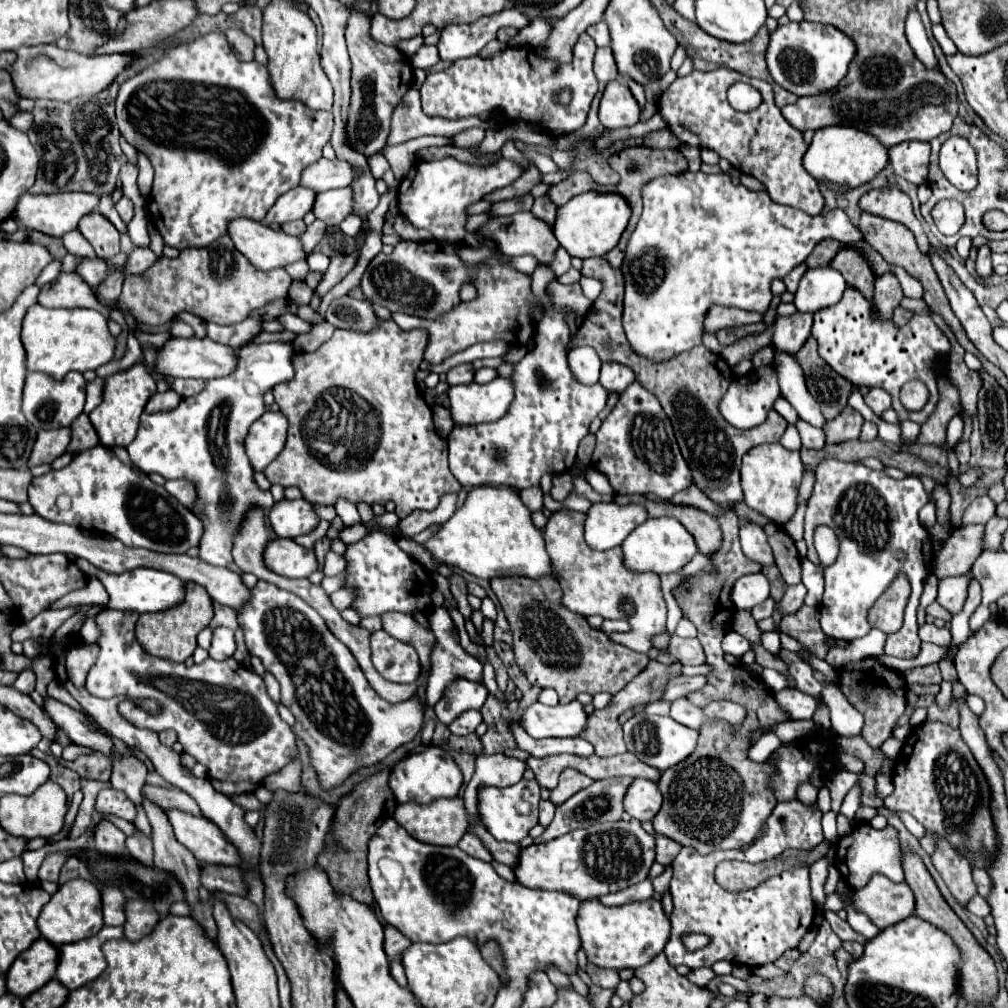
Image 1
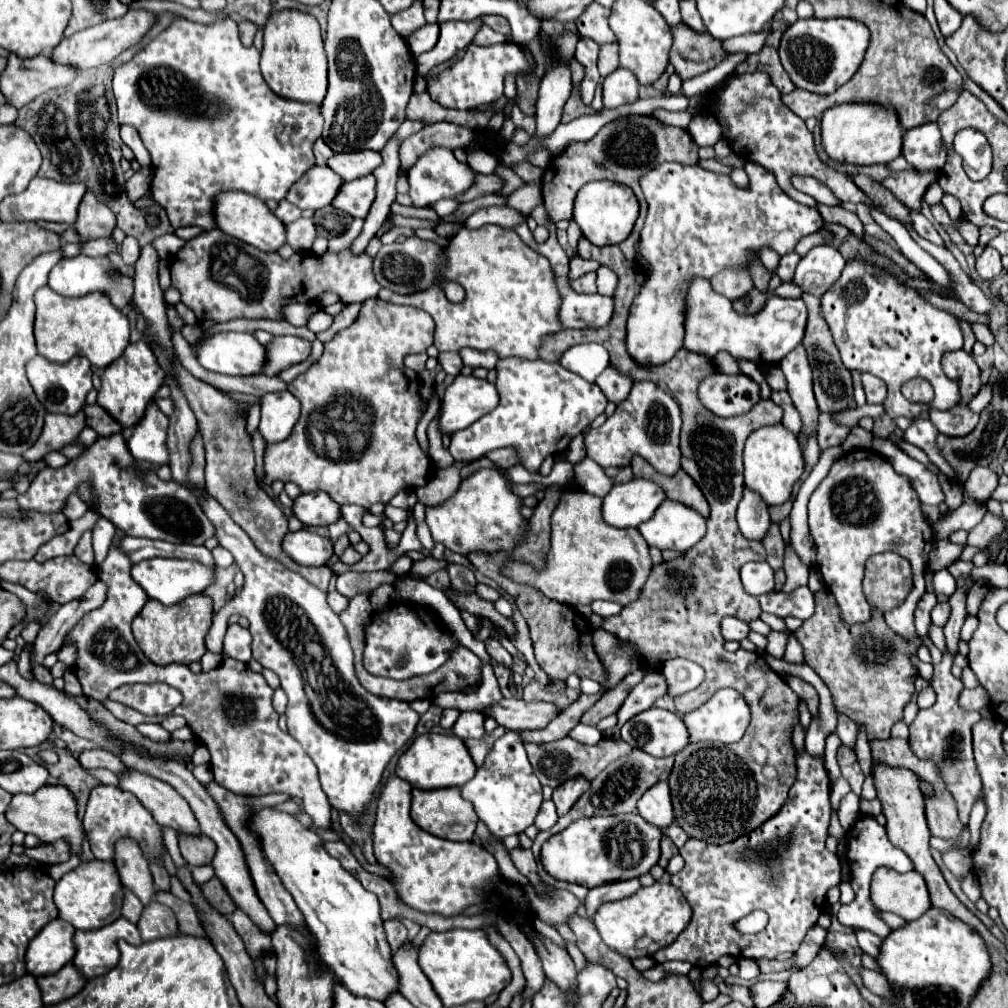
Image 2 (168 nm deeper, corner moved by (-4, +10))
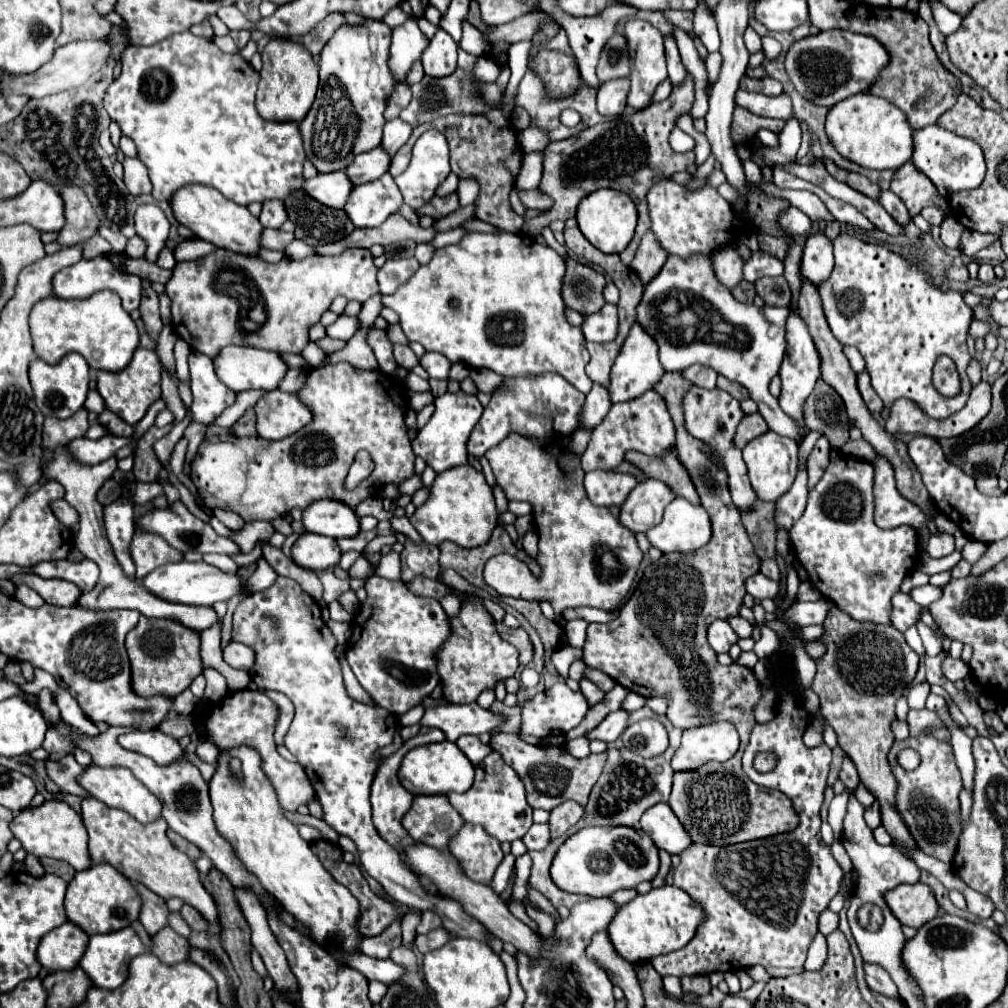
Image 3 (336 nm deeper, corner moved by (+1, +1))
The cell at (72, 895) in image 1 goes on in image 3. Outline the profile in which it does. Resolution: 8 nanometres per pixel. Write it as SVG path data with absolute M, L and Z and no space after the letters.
M99 863L75 873L71 883L67 885L65 913L67 921L81 927L87 935L109 933L127 927L131 921L139 917L139 895L117 869L113 869L107 863Z

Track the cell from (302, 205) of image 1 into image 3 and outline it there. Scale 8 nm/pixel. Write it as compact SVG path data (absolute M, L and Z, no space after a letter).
M343 171L333 173L319 173L305 181L305 193L331 209L343 209L353 185Z

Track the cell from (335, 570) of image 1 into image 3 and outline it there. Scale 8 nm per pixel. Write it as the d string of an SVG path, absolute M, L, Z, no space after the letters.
M359 557L351 569L349 569L349 577L359 577L359 579L367 579L373 575L373 569L371 569L371 563L365 559L365 557Z

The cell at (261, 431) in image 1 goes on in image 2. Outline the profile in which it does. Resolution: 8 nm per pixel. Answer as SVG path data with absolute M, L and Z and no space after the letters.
M268 392L262 396L262 418L258 430L268 444L282 442L300 418L300 402L296 396L286 392Z

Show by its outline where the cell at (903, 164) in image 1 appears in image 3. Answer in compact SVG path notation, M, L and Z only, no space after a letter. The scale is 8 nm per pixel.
M933 125L913 133L913 147L915 147L915 155L911 157L913 165L935 183L939 193L947 195L953 191L975 189L983 183L987 167L985 167L983 151L975 141L947 133L945 129L939 129L937 125Z

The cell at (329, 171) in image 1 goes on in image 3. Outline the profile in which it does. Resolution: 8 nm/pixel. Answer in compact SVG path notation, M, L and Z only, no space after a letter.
M375 147L373 151L357 155L355 161L345 169L345 173L353 185L361 185L361 183L375 181L383 173L387 173L389 163L391 163L391 157L381 147Z

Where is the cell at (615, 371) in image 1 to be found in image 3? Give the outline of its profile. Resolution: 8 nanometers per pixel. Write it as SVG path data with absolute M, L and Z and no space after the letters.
M593 385L593 389L587 395L585 407L583 407L583 425L585 427L597 427L603 417L609 413L611 409L611 399L609 399L609 391L601 385Z

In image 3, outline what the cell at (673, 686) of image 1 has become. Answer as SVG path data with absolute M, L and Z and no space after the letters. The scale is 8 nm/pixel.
M619 709L619 711L615 711L615 713L607 715L591 733L587 733L587 737L589 737L589 739L595 737L595 739L603 739L603 741L611 743L611 741L615 741L615 739L625 731L627 719L629 719L629 711Z

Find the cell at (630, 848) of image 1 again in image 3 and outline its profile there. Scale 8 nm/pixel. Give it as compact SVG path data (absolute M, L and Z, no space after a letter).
M585 827L559 847L549 871L553 883L561 891L589 897L609 897L619 889L633 889L641 881L651 881L657 875L657 869L657 847L641 829Z

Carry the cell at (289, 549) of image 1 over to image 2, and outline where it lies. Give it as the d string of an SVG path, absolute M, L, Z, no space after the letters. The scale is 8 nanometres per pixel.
M308 530L288 532L284 538L286 554L302 566L324 566L334 554L334 542Z

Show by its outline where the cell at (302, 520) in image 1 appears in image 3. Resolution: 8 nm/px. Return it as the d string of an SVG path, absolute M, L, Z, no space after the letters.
M313 501L303 509L303 525L305 531L325 535L325 537L353 537L359 533L357 515L339 501Z

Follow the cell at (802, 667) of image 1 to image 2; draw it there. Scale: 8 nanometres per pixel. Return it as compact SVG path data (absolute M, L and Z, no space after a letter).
M840 714L840 716L838 716L836 734L840 736L840 740L842 740L842 744L844 744L844 746L848 746L848 748L852 748L852 750L854 750L858 728L856 728L856 724L854 724L848 716L844 716L844 714Z

